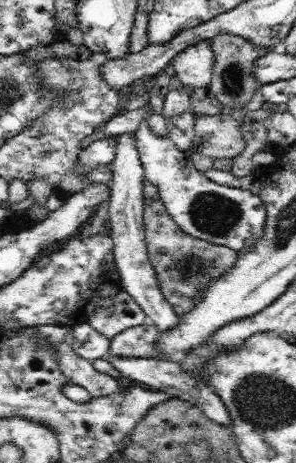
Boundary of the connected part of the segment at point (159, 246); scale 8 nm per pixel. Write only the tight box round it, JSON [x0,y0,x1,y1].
[143,177,238,316]

